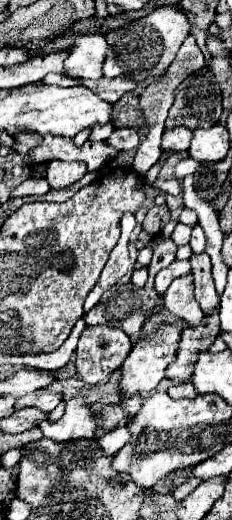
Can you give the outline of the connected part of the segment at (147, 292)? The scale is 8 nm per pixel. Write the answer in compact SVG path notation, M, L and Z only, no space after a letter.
M153 281L145 283L145 287L137 287L133 283L115 285L103 303L95 305L87 315L87 325L113 325L125 329L131 337L141 337L143 323L153 315L159 313L163 307L161 295L155 291Z

